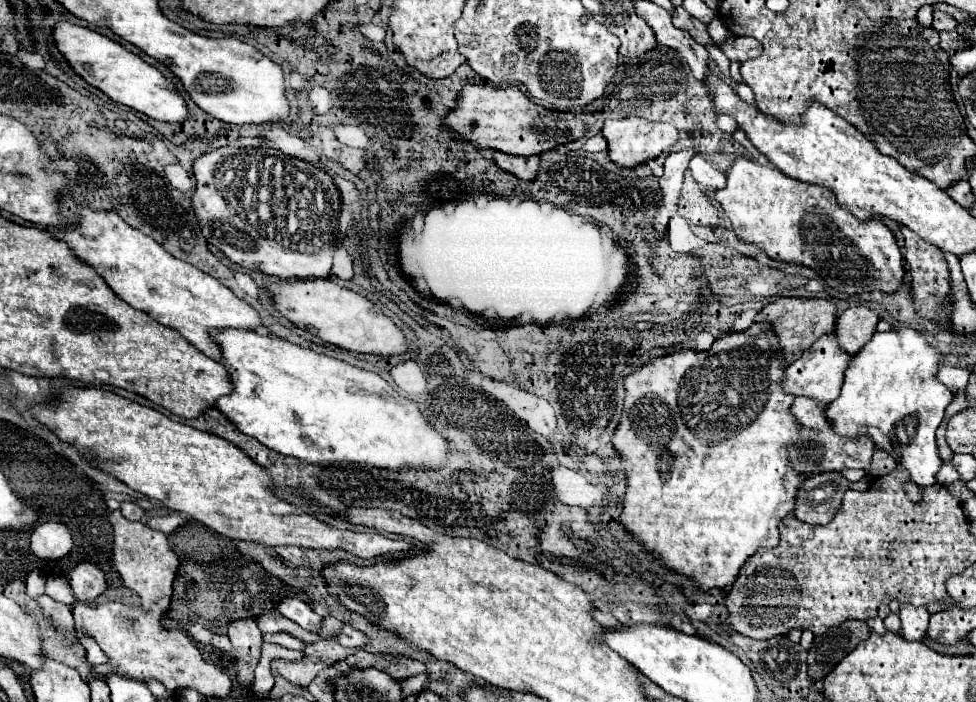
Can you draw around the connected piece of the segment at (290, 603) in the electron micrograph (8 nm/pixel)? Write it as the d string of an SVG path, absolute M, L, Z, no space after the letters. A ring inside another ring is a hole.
M296 597L284 599L284 601L278 605L278 611L280 611L286 619L298 623L302 629L306 629L306 631L310 631L310 633L320 633L320 631L322 631L322 621L324 621L324 617L320 617L320 615L318 615L316 611L312 611L304 601L300 601L300 599L296 599Z

